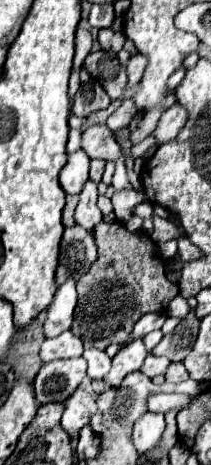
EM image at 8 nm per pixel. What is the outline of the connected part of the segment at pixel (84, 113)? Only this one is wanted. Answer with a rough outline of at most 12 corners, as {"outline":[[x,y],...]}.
{"outline":[[87,71],[73,101],[73,115],[107,109],[109,95]]}

